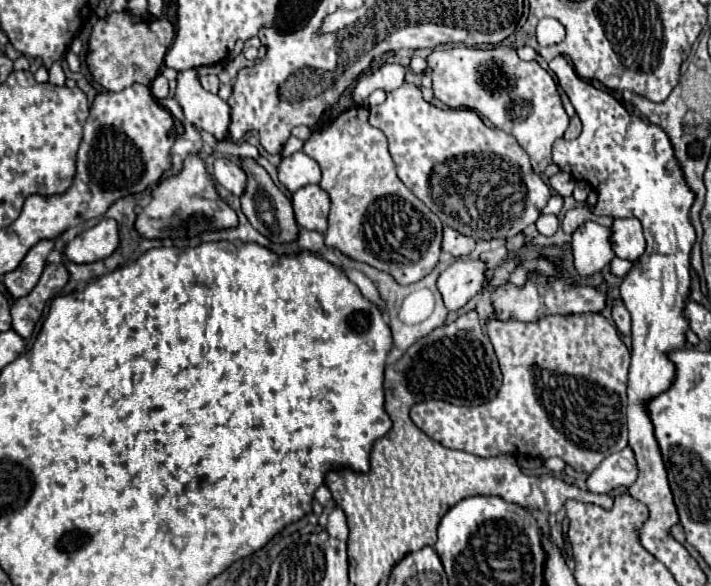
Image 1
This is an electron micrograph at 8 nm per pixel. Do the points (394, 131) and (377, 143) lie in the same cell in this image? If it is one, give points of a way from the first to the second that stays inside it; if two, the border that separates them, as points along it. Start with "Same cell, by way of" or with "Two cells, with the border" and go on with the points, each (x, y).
Two cells, with the border (370, 108), (369, 123), (373, 127), (381, 129), (385, 137), (387, 137), (388, 150), (395, 162), (397, 175), (409, 188)

